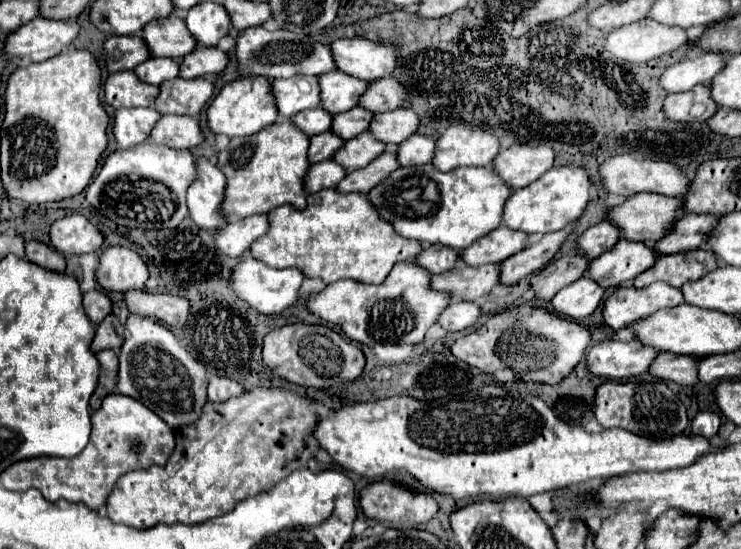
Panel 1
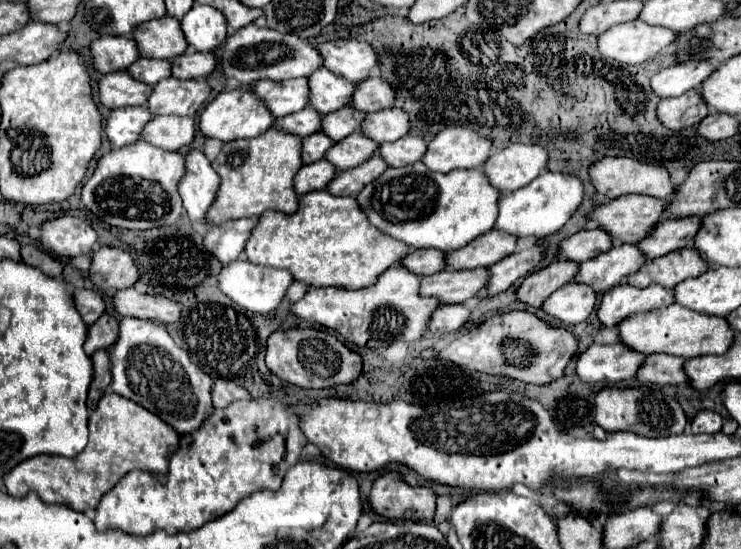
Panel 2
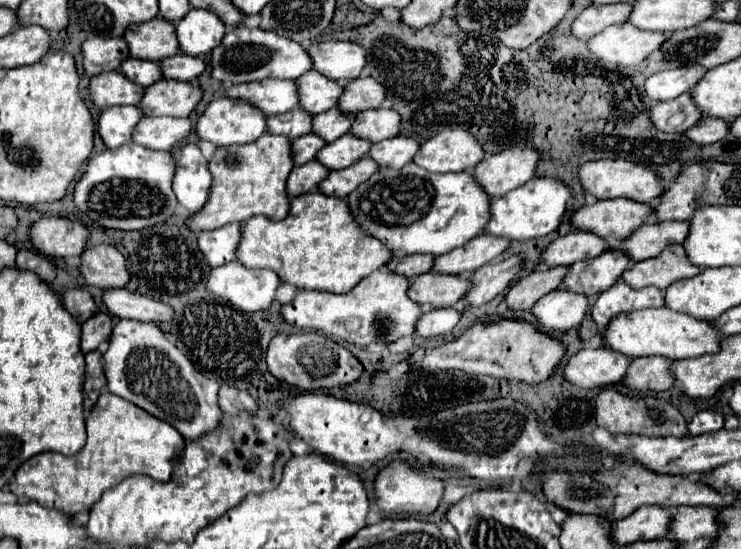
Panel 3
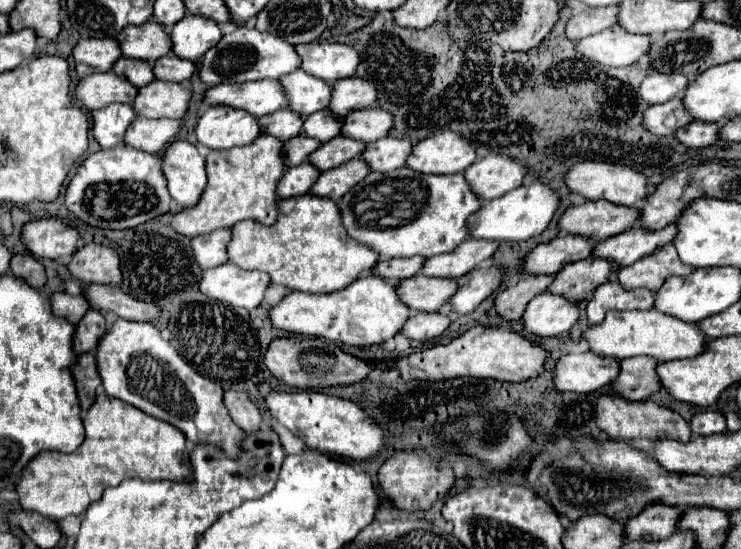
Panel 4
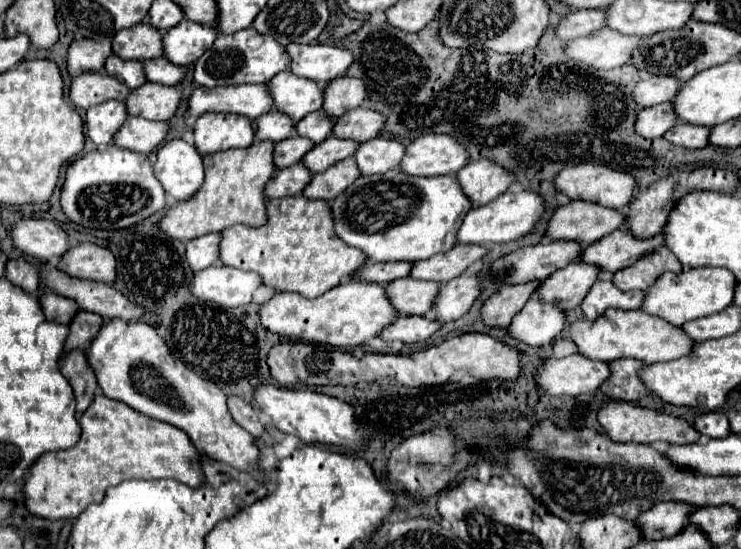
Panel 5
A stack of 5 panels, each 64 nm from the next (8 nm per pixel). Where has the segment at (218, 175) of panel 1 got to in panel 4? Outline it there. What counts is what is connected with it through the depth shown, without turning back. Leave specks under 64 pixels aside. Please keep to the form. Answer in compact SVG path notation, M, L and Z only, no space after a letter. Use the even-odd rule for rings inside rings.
M186 140L172 142L162 154L162 172L170 196L180 206L194 206L206 186L204 158Z

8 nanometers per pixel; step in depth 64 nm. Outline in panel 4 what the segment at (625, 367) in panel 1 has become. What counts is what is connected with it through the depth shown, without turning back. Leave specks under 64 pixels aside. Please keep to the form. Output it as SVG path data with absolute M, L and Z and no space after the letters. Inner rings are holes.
M592 352L562 356L554 370L554 390L588 394L608 386L618 376L618 360L594 356Z

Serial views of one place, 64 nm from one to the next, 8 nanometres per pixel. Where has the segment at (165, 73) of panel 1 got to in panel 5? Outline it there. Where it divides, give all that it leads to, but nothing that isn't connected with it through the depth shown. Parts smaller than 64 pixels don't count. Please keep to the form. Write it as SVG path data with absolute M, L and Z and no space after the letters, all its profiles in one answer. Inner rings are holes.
M112 54L112 56L108 56L104 70L108 76L120 80L130 90L138 88L140 84L146 82L146 78L142 76L142 62L138 62L138 60L120 60L116 54Z

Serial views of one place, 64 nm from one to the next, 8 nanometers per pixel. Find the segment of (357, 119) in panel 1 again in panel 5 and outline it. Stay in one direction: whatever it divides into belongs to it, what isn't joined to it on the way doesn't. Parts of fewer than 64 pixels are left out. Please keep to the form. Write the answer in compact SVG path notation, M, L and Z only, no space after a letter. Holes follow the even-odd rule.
M318 110L318 112L306 114L302 120L298 120L294 124L294 130L298 136L310 138L314 144L318 144L332 134L332 126L334 126L332 118L326 116L324 110Z

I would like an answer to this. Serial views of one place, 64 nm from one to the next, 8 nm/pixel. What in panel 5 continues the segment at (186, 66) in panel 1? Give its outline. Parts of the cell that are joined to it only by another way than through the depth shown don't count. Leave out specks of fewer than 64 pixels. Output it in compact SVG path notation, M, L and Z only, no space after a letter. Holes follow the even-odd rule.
M162 58L144 60L142 64L144 64L146 80L158 82L164 86L176 86L186 74L186 68L174 68L174 64L166 64L166 60L162 60Z

